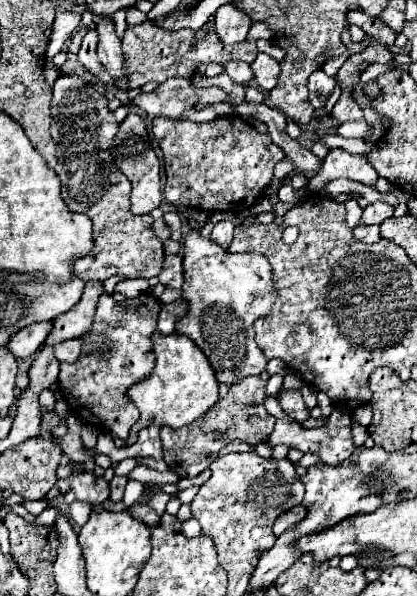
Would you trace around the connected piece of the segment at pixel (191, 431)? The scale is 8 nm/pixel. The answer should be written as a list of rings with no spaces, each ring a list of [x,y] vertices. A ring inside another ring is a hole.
[[[248,376],[242,382],[234,384],[228,390],[226,398],[218,400],[204,416],[200,416],[192,424],[176,430],[170,426],[162,426],[160,440],[164,448],[164,462],[168,464],[168,468],[174,470],[180,478],[194,478],[202,470],[206,470],[212,460],[218,458],[218,452],[232,440],[242,440],[250,446],[266,442],[274,430],[276,418],[270,416],[264,408],[264,386],[266,382],[260,376]]]

